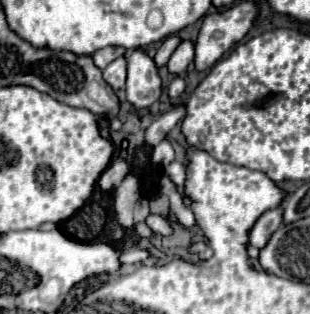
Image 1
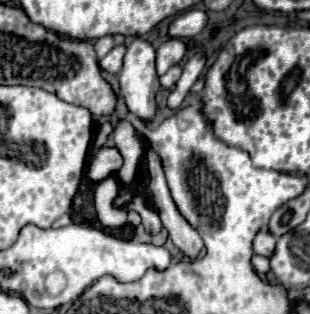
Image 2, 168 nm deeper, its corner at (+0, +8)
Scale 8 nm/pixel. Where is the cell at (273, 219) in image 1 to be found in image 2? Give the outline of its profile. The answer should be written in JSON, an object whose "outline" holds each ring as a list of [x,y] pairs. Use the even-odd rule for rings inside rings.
{"outline":[[[268,230],[258,232],[258,236],[254,238],[254,254],[270,258],[274,254],[274,246],[276,246],[276,238]]]}

